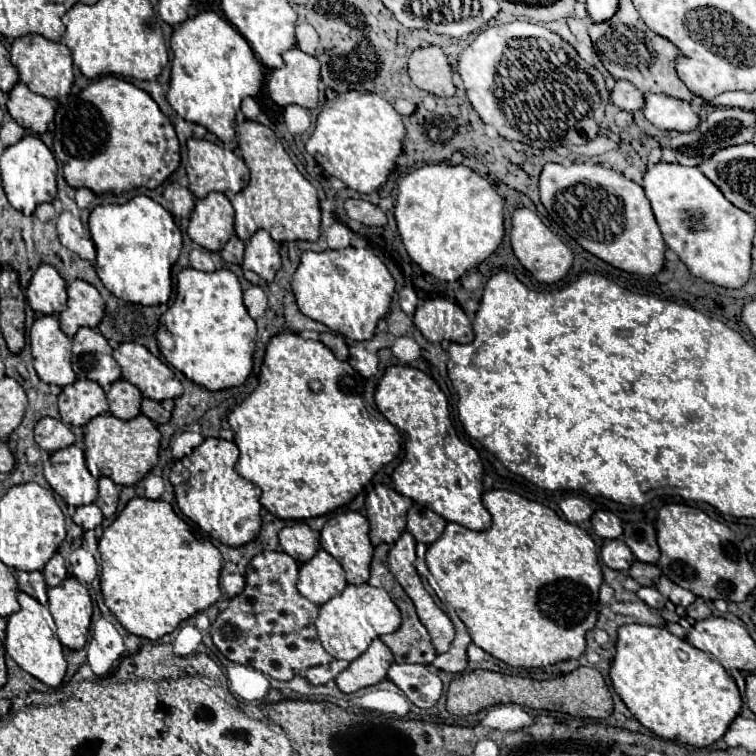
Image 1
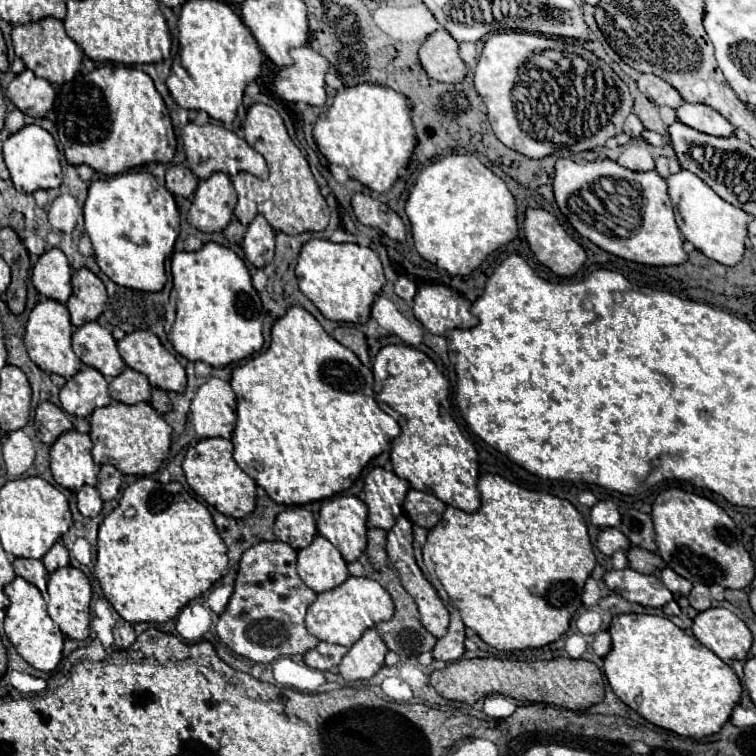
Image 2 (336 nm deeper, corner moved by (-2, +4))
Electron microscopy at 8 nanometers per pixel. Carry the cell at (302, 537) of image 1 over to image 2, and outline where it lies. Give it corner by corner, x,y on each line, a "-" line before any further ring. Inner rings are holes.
291,507
277,515
273,533
279,541
289,543
293,549
299,551
307,547
317,535
313,513
307,511
305,507

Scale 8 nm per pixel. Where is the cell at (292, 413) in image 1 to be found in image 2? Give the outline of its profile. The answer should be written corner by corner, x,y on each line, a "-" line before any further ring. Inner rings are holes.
291,307
273,325
267,351
233,369
231,387
237,395
233,459
279,505
305,505
343,493
355,483
363,467
401,435
399,423
381,411
373,397
371,369
327,335
303,307

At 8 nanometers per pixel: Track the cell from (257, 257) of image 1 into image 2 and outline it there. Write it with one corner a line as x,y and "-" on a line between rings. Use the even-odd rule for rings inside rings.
257,215
247,227
243,253
249,263
263,269
273,261
275,255
275,229
265,221
263,215

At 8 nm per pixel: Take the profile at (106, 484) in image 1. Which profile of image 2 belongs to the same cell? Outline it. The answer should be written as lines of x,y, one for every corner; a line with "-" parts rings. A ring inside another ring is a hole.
101,465
101,473
99,473
99,493
103,501
111,501
117,497
119,487
121,487
123,475
113,467
113,465

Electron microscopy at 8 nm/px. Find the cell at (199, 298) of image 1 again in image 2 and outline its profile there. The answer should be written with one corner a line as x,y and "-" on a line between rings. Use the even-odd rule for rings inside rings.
207,243
199,251
175,253
171,259
173,271
173,291
170,294
171,305
175,309
175,323
166,328
166,333
173,349
189,361
205,361
211,367
227,367
235,361
249,357
251,353
263,347
263,313
261,299
251,285
251,275
241,257
237,257
231,249

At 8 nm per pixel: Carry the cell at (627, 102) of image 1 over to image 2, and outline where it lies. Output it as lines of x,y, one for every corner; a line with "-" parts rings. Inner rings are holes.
641,75
637,79
637,87
639,91
653,103
657,103
659,107
679,107
683,103
681,95
663,79
655,77
655,75

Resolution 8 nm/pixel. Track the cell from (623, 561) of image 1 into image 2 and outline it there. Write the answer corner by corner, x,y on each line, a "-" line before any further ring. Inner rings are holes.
601,529
597,537
597,549
603,555
613,555
617,551
627,551
631,547
629,539
619,531
619,529

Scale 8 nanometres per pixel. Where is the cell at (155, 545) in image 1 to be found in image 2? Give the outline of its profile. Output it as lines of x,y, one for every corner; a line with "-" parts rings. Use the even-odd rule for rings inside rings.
141,477
123,491
119,505
98,529
95,575
103,595
125,621
165,623
171,621
185,603
201,597
227,575
227,547
217,535
209,509
183,489
181,483
171,481
163,485
151,477

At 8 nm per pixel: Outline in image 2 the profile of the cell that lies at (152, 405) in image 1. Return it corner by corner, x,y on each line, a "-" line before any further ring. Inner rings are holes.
151,389
151,405
159,411
159,413
167,413
171,409
171,401
167,397
165,391
161,389

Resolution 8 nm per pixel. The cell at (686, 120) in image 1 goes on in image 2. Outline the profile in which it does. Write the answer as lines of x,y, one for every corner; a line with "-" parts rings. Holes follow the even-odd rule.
683,103
675,111
677,111
677,119
695,131
715,135
715,137
731,137
733,135
731,123
721,113
711,109
709,105

